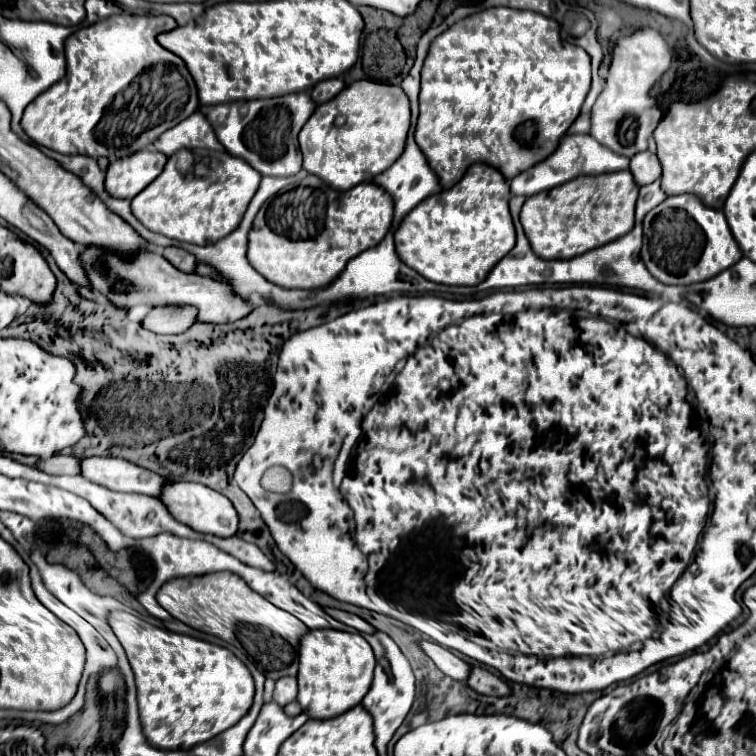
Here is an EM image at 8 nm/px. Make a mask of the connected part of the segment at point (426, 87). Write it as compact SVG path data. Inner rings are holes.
M487 8L455 22L433 40L421 74L415 142L439 176L443 190L455 186L475 162L495 166L507 180L513 180L555 152L561 136L579 116L589 84L589 54L575 44L563 44L555 20L529 10Z

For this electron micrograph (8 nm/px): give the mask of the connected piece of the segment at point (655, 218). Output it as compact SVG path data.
M693 194L669 196L653 208L643 220L643 250L641 258L649 272L663 284L695 284L717 276L737 264L743 254L731 234L731 228L721 210L711 210Z

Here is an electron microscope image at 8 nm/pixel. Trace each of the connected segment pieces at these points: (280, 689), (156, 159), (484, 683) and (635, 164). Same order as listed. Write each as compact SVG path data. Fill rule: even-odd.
M281 678L281 680L277 680L273 700L279 706L287 706L295 698L297 698L297 678Z
M151 150L135 152L131 158L121 158L107 168L105 190L113 198L135 198L147 188L165 168L167 156Z
M479 666L471 668L465 684L485 696L507 696L511 692L509 686L501 678L497 678L495 674L491 674L489 670L479 668Z
M639 152L631 158L631 166L629 166L631 174L635 176L635 182L639 186L651 184L655 180L661 178L661 164L659 158L651 152Z

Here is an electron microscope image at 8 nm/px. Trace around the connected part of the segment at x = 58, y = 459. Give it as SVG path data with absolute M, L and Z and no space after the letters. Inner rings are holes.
M55 454L49 458L39 458L35 468L45 474L79 474L79 458Z

